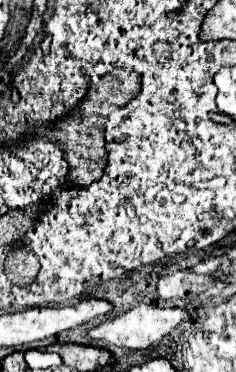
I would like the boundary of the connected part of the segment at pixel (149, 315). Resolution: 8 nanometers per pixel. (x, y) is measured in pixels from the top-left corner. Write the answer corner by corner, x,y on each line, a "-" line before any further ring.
137,304
131,310
99,324
97,328
89,330
87,336
95,338
95,340
103,340
107,344
113,346
125,346
125,348
133,348
133,350
145,350
155,346
163,336
167,336
171,330
181,324
183,320
187,320
187,312
180,308
159,308
159,306
151,306
151,304

